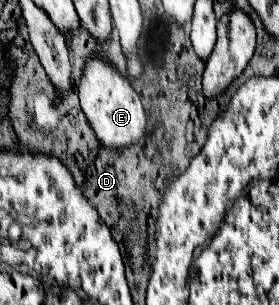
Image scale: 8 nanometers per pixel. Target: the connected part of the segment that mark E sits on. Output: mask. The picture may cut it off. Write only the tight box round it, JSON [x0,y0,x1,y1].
[76,54,148,148]

